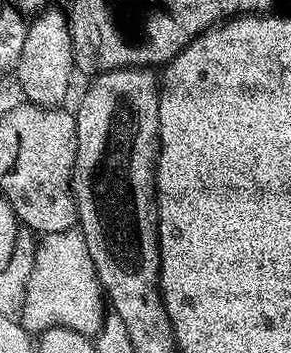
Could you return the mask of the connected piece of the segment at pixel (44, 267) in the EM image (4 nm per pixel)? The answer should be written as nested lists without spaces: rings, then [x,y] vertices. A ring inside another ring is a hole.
[[[77,228],[43,236],[38,243],[32,273],[25,291],[20,322],[25,330],[38,335],[48,328],[62,326],[95,337],[102,329],[106,296],[85,237]]]

